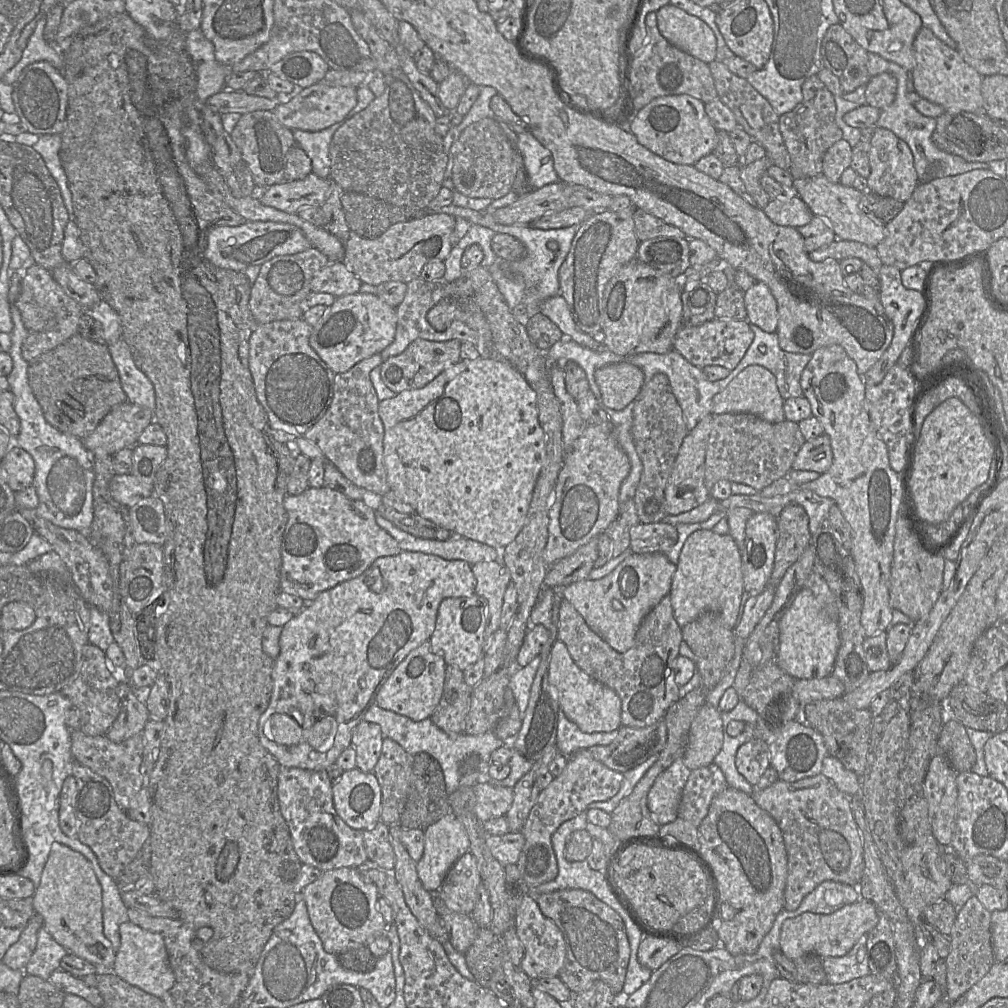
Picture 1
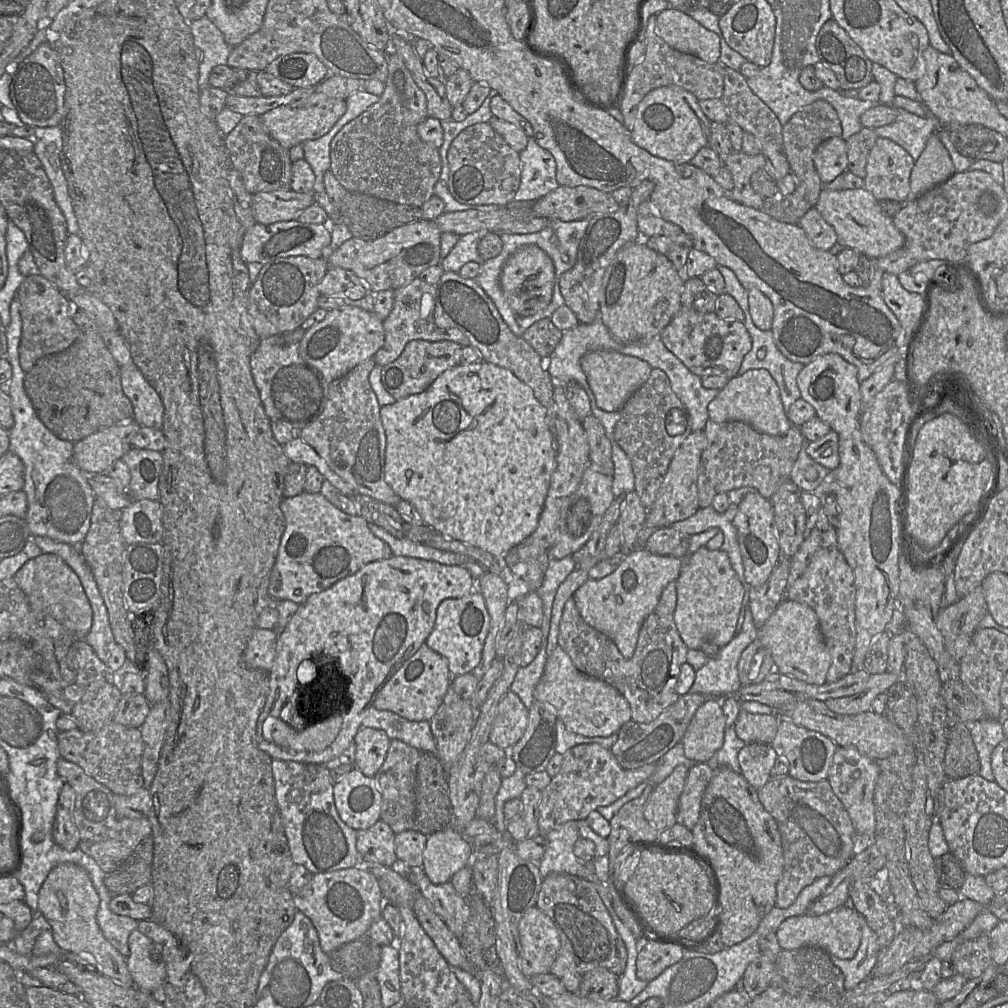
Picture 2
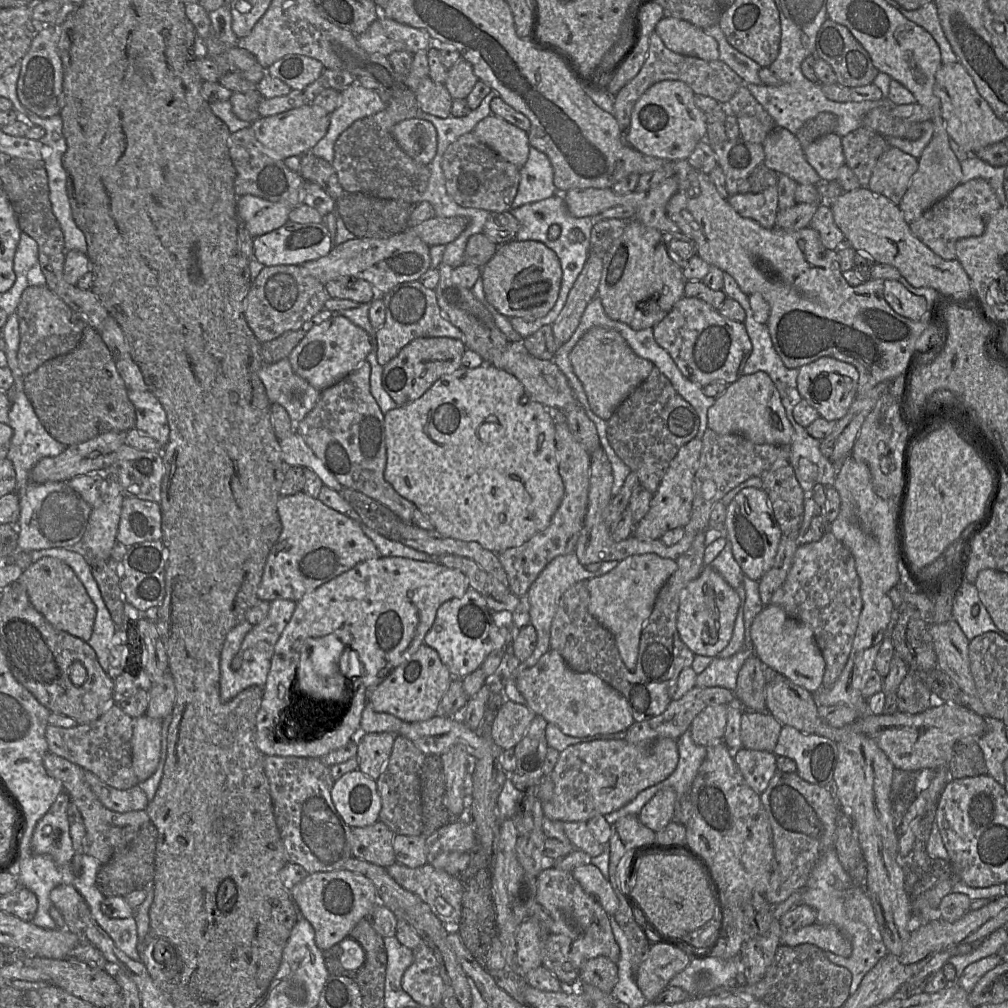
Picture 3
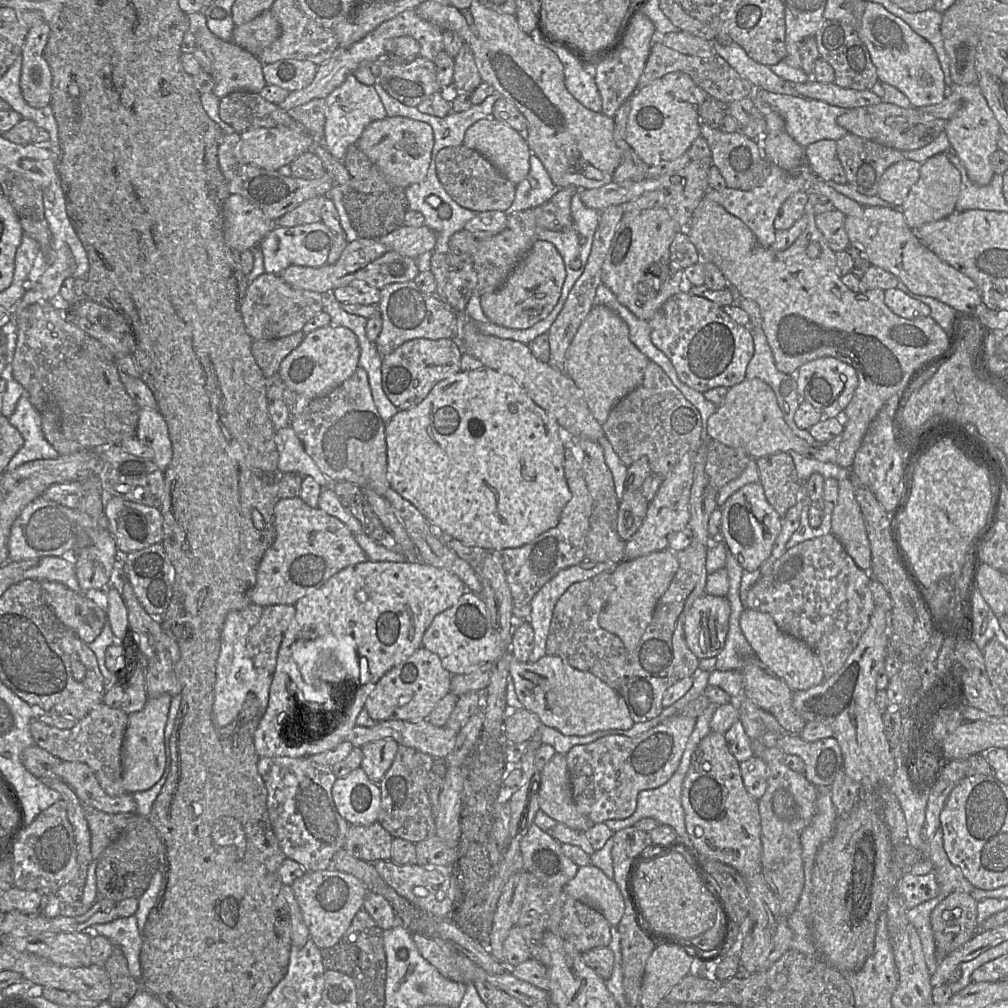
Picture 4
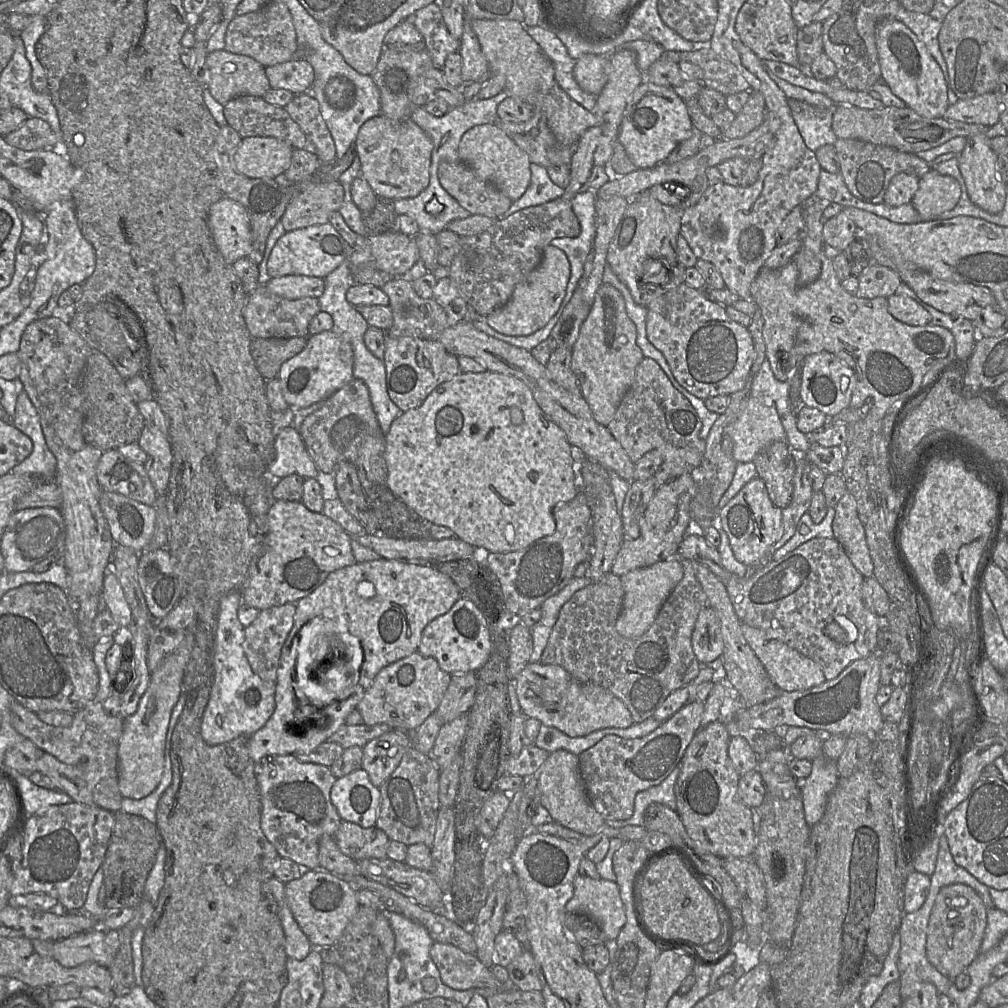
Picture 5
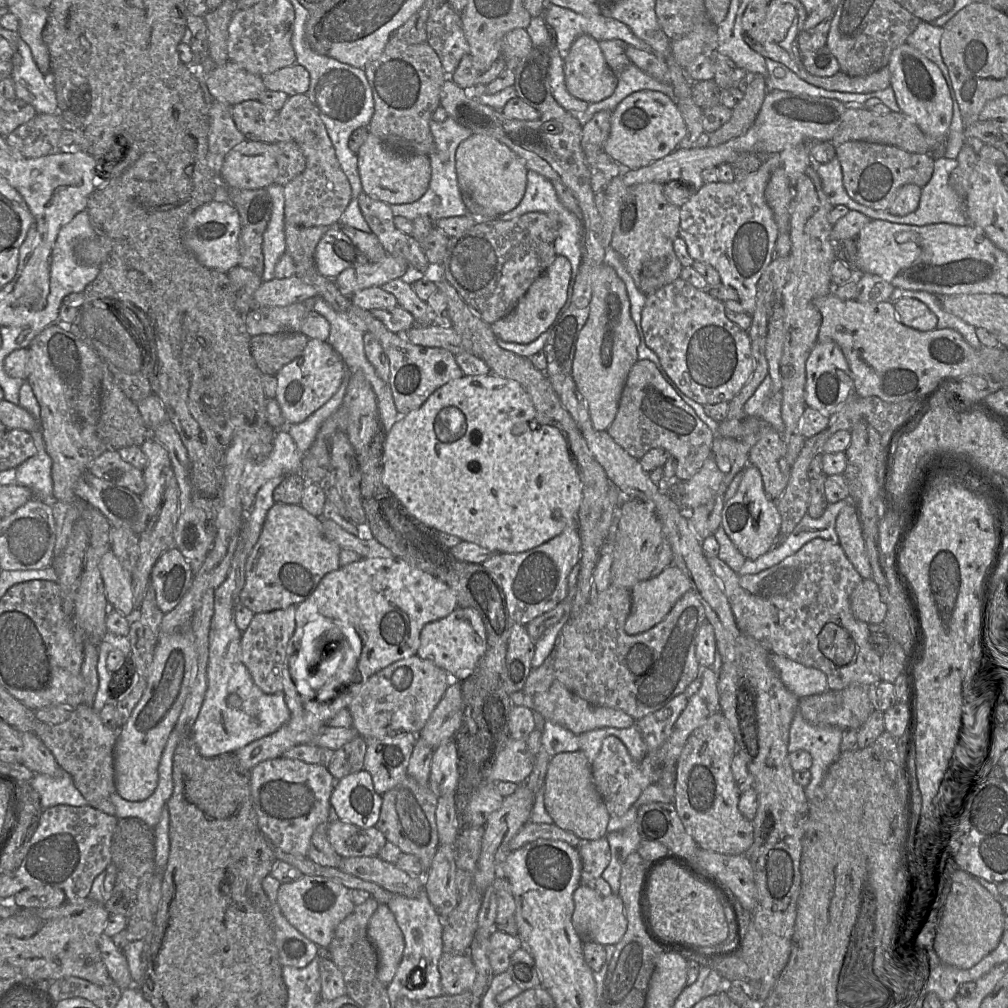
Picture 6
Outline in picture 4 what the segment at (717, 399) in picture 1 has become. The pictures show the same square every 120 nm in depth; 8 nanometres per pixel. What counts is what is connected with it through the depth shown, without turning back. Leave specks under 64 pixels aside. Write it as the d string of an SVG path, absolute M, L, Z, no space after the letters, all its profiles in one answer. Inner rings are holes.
M746 378L728 388L724 400L708 418L708 436L729 447L742 450L751 459L793 450L810 459L836 463L836 443L816 440L806 442L798 437L784 420L774 391L759 378Z

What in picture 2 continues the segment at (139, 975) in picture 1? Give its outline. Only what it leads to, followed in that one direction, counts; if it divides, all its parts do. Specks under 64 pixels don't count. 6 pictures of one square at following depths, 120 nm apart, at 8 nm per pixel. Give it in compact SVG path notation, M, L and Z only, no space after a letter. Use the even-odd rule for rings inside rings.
M138 928L129 935L130 954L126 959L135 987L152 993L166 979L166 969L162 960L152 958L154 943Z

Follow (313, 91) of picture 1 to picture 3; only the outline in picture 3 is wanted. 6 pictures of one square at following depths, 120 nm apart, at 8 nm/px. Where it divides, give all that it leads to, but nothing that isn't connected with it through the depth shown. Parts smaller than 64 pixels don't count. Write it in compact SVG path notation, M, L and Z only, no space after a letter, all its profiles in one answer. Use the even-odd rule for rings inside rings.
M308 104L273 116L260 117L250 126L263 148L275 157L284 160L290 156L311 153L311 149L327 133L330 114L318 106Z

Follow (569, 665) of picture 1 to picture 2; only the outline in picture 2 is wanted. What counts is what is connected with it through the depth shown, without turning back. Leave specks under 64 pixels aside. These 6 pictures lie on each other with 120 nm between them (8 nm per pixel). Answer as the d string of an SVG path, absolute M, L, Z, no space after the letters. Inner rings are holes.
M559 645L547 657L533 696L536 701L550 706L550 711L563 721L568 731L582 736L608 737L618 734L620 728L632 720L631 709L624 696L606 682L580 672Z

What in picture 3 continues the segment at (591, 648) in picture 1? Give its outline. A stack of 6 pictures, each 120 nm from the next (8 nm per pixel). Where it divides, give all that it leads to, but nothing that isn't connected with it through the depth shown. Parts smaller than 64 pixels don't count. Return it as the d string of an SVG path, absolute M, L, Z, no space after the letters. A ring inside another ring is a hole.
M700 532L694 538L690 548L677 560L678 568L660 589L653 611L641 632L638 658L634 669L628 669L623 663L613 634L603 627L589 612L590 593L588 581L580 581L568 589L561 597L550 630L550 649L556 650L567 665L578 673L592 673L609 686L621 693L627 700L635 722L649 720L662 714L670 702L669 688L677 681L681 671L691 667L695 654L681 640L677 630L677 615L682 591L701 573L706 549L705 533Z

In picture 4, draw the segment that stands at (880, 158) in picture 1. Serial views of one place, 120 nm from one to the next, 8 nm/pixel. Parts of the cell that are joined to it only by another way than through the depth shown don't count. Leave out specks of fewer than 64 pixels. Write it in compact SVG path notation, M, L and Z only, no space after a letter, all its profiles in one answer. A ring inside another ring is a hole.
M906 158L889 166L881 176L877 196L900 208L919 179L920 166L921 163Z

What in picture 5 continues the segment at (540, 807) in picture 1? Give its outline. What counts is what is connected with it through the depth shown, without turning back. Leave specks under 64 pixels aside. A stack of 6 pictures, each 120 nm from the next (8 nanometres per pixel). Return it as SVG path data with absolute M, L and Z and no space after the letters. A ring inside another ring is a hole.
M687 702L671 718L642 738L624 739L609 734L578 755L588 798L604 820L627 820L634 813L638 792L660 784L679 764L700 729L704 702Z

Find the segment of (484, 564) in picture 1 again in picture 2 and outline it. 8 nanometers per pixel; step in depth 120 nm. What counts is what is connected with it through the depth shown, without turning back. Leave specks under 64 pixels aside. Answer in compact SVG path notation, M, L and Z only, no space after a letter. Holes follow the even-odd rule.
M485 571L479 578L475 579L475 588L482 594L490 618L489 631L484 642L480 662L471 671L480 680L496 658L496 640L510 600L507 584L500 574Z

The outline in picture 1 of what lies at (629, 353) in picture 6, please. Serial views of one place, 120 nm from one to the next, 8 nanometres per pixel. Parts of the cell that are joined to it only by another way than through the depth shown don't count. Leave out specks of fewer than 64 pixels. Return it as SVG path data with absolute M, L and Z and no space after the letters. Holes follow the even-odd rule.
M627 362L603 366L594 376L603 404L616 411L623 410L636 399L644 382L643 371Z

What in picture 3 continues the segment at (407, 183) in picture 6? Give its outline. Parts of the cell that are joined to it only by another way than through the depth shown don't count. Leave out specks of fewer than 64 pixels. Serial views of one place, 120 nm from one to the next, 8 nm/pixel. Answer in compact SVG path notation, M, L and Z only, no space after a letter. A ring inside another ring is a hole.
M421 118L397 123L392 135L400 148L412 159L429 164L437 151L437 131L434 125Z

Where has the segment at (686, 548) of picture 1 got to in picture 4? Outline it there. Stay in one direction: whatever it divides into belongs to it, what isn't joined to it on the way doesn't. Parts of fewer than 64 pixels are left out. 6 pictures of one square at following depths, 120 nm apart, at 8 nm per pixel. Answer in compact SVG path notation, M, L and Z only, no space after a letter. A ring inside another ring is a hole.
M707 593L696 599L684 620L684 639L700 660L717 657L724 648L731 606L726 596Z

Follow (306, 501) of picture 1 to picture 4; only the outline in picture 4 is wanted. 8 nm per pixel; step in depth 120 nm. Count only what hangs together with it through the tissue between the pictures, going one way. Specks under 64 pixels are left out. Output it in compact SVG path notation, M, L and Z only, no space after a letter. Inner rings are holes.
M301 497L279 499L275 505L276 536L264 553L251 602L262 607L295 605L340 570L368 560L351 530L337 517L307 505Z

